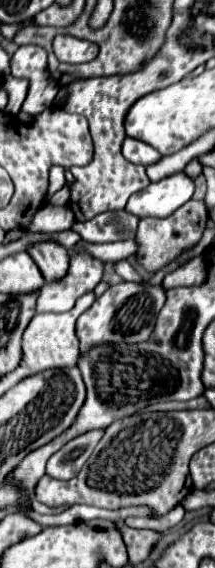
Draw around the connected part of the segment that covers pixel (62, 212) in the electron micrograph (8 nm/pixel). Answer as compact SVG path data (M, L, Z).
M51 203L43 205L39 209L39 213L35 215L31 227L27 231L63 231L69 229L75 223L75 215L71 211L71 207L63 205L63 207L55 207Z

